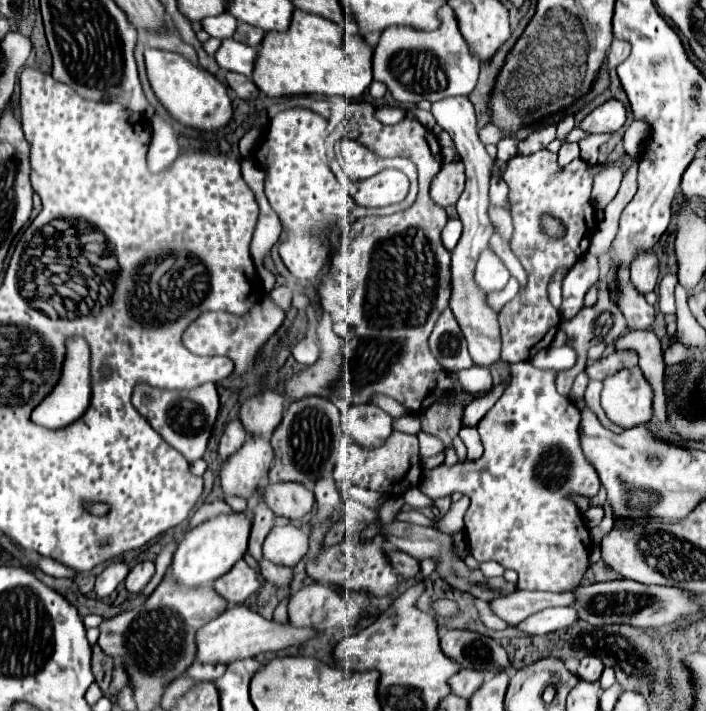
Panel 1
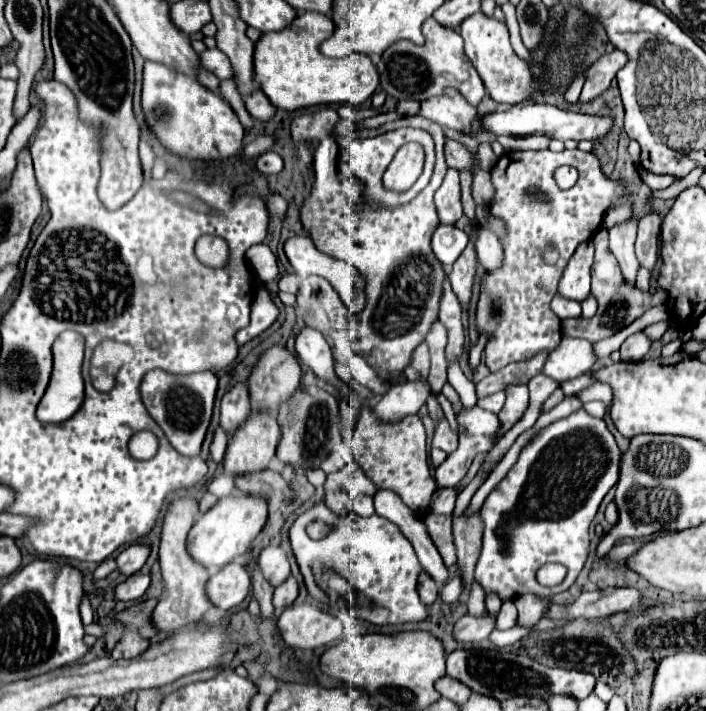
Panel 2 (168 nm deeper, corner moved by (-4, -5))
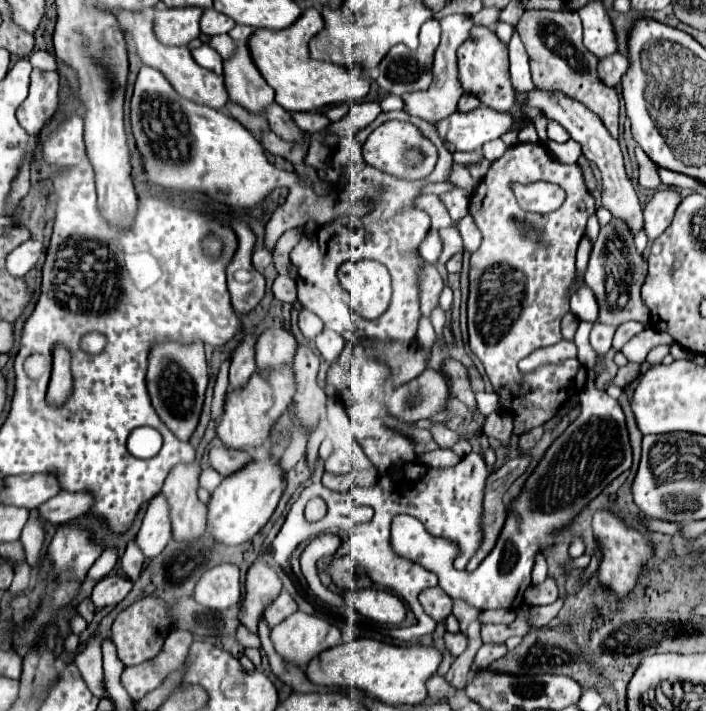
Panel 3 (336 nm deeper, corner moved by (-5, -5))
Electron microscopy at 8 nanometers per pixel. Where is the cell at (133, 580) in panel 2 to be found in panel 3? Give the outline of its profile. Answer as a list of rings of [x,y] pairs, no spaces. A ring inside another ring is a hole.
[[[103,577],[101,581],[97,581],[97,585],[93,587],[91,593],[91,601],[95,603],[95,607],[115,607],[117,603],[121,603],[125,599],[125,595],[131,591],[133,583],[129,583],[129,579],[123,577]]]

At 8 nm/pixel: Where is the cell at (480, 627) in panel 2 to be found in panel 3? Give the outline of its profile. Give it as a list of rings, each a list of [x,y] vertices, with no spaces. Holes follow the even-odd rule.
[[[445,633],[445,647],[449,649],[451,655],[457,657],[457,655],[461,655],[461,653],[465,651],[465,647],[467,647],[467,637],[461,635],[461,633],[457,633],[457,635]]]

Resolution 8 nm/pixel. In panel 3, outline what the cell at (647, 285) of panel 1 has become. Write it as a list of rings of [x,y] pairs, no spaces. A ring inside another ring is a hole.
[[[673,189],[657,191],[651,197],[651,201],[645,205],[645,211],[643,211],[643,215],[645,215],[645,231],[647,231],[649,239],[657,239],[657,235],[671,225],[675,209],[679,207],[681,199],[683,197]]]

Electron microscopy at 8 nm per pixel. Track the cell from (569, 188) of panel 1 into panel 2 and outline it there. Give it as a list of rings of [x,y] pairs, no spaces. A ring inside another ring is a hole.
[[[564,149],[562,153],[552,153],[552,151],[512,151],[504,153],[498,163],[492,169],[492,183],[496,187],[494,201],[490,203],[490,211],[496,217],[502,217],[508,225],[508,235],[502,241],[504,245],[504,265],[502,269],[494,273],[486,273],[482,281],[482,293],[478,301],[478,311],[476,311],[476,325],[478,331],[486,331],[490,335],[486,343],[486,365],[490,371],[498,371],[506,367],[508,363],[514,361],[528,361],[536,353],[546,351],[550,347],[556,347],[562,339],[560,331],[560,317],[554,313],[548,313],[550,301],[556,295],[556,285],[558,279],[568,263],[568,259],[574,255],[580,243],[586,243],[592,239],[592,235],[600,229],[602,225],[602,215],[610,205],[614,205],[618,199],[628,195],[628,185],[620,179],[606,177],[600,161],[594,153],[584,153],[580,149],[568,151]],[[560,165],[572,165],[578,167],[578,183],[568,189],[560,191],[554,181],[554,169]],[[532,189],[540,191],[546,199],[536,201],[536,197],[530,193]]]

